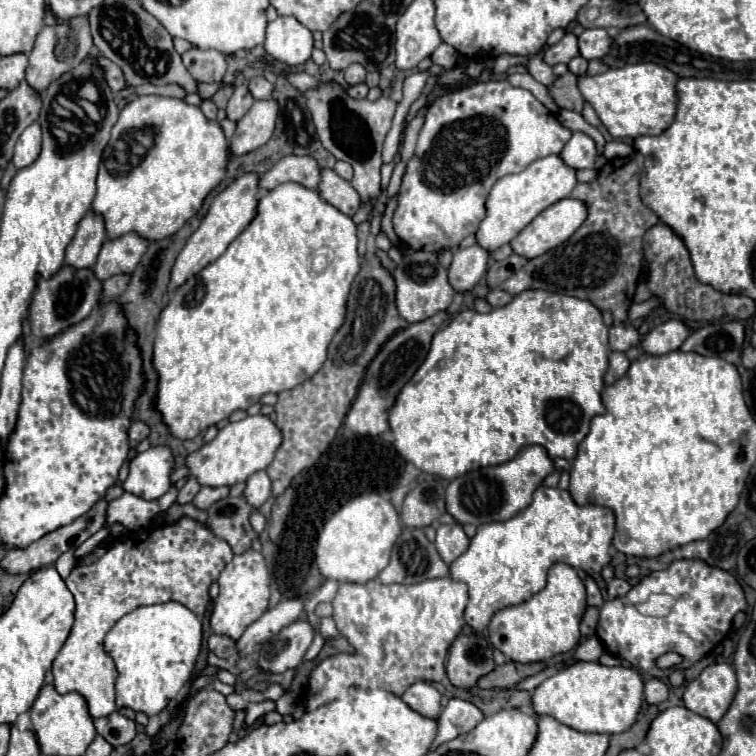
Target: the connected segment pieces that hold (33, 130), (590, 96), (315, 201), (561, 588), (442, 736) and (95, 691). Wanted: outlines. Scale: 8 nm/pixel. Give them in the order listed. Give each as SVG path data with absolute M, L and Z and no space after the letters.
M34 121L32 125L28 125L28 127L24 129L24 133L20 135L20 139L18 139L16 147L14 147L12 163L16 165L16 169L28 167L30 163L36 161L36 157L40 155L40 139L42 139L40 123Z
M628 63L626 67L608 69L600 75L580 75L578 77L578 89L584 95L584 99L596 109L600 121L616 139L636 139L640 135L660 135L664 129L670 127L676 115L678 95L676 95L676 83L678 75L674 75L670 69L658 65L658 63Z
M282 183L276 189L268 191L260 199L258 215L228 245L226 253L222 257L218 257L214 263L210 263L206 269L202 269L198 275L190 277L182 287L178 287L174 291L170 303L166 305L166 309L160 313L158 331L156 331L156 339L154 339L154 367L160 375L158 395L156 395L156 409L162 413L162 419L170 427L174 437L194 439L196 435L206 431L210 425L216 425L218 421L228 419L230 413L234 413L236 409L248 409L250 405L258 403L258 399L262 395L292 389L292 387L304 383L306 379L314 377L314 373L326 361L328 345L330 345L334 333L338 331L338 327L342 327L344 317L346 317L346 299L348 299L348 293L350 293L350 285L352 285L354 277L360 271L360 257L358 257L356 245L358 245L356 223L348 215L338 211L334 205L320 199L316 189L308 189L308 187L302 187L298 183Z
M556 563L550 567L548 571L548 585L532 595L528 601L522 601L518 605L512 607L504 607L502 611L498 611L490 625L488 625L488 637L492 641L492 645L502 651L508 659L516 661L516 663L538 663L538 661L550 661L556 655L562 653L570 653L576 649L578 641L580 641L580 619L586 611L586 589L584 589L584 581L580 579L578 571L566 563Z
M450 699L442 715L438 717L438 735L432 743L432 749L472 731L482 719L484 719L484 713L474 703L462 701L462 699Z
M180 517L170 525L144 529L140 539L117 542L98 561L72 569L66 585L76 599L76 621L52 663L56 691L82 693L94 719L116 711L114 683L118 671L110 653L104 651L104 635L122 615L142 605L178 601L198 617L204 617L208 589L232 557L230 545L218 539L204 523Z

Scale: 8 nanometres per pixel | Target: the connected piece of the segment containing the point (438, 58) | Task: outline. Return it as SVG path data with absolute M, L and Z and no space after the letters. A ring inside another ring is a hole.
M442 43L434 53L432 53L432 61L436 65L442 65L444 69L452 69L456 65L458 53L454 51L454 47L450 47L448 43Z

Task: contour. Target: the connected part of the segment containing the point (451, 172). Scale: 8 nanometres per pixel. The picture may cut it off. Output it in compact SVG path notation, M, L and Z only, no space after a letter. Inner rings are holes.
M476 81L448 91L432 103L420 129L414 157L406 165L394 213L396 235L412 249L434 253L456 249L464 237L478 231L478 223L486 215L486 197L500 177L522 171L534 159L560 153L570 137L572 131L566 129L530 91L512 87L508 81Z

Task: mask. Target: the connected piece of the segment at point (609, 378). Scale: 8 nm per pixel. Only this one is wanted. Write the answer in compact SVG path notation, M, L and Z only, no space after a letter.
M612 351L610 353L610 367L608 367L608 373L606 373L606 383L610 385L616 379L620 379L628 371L628 367L630 367L628 357L624 353L620 353L620 351Z

